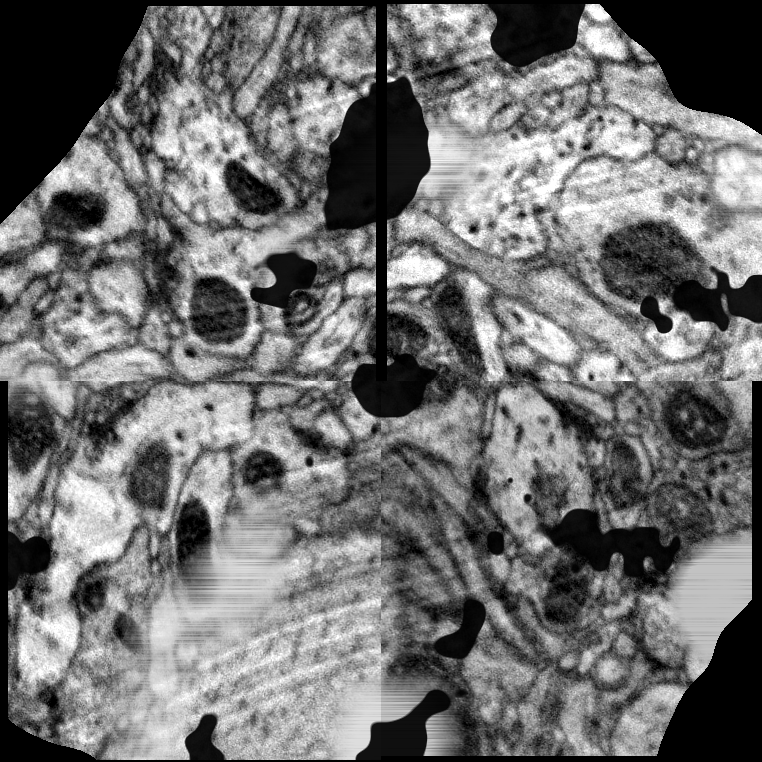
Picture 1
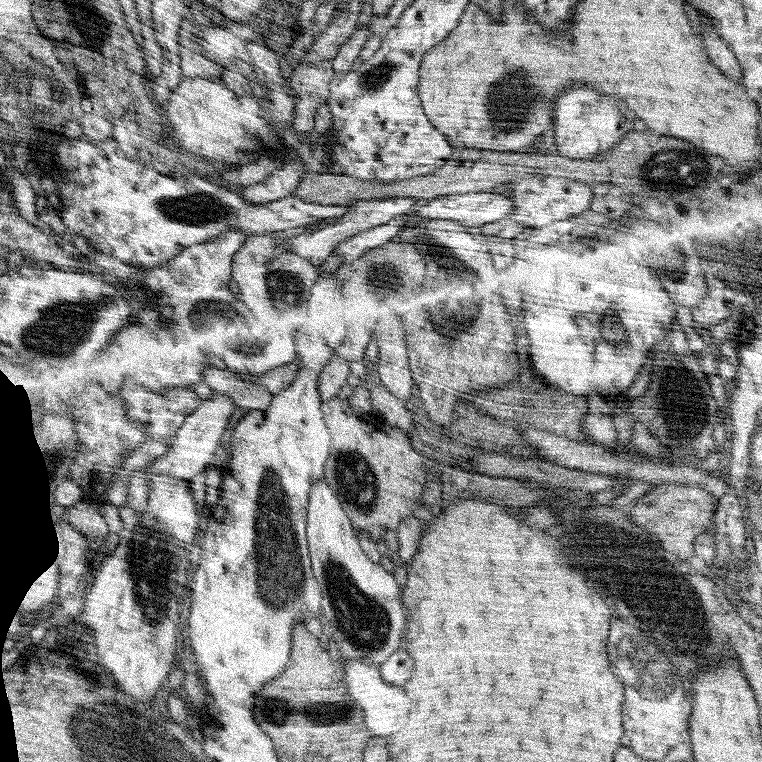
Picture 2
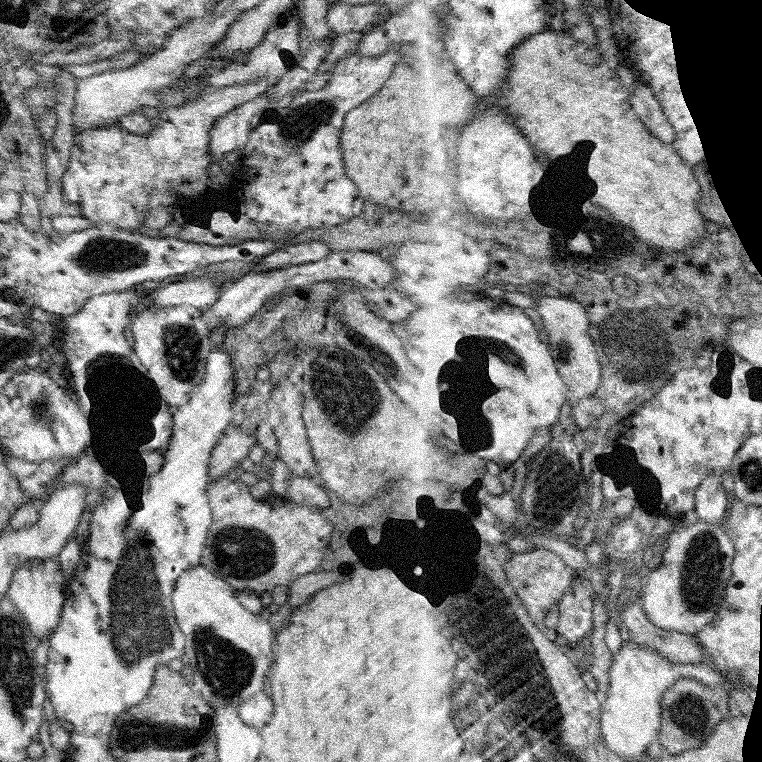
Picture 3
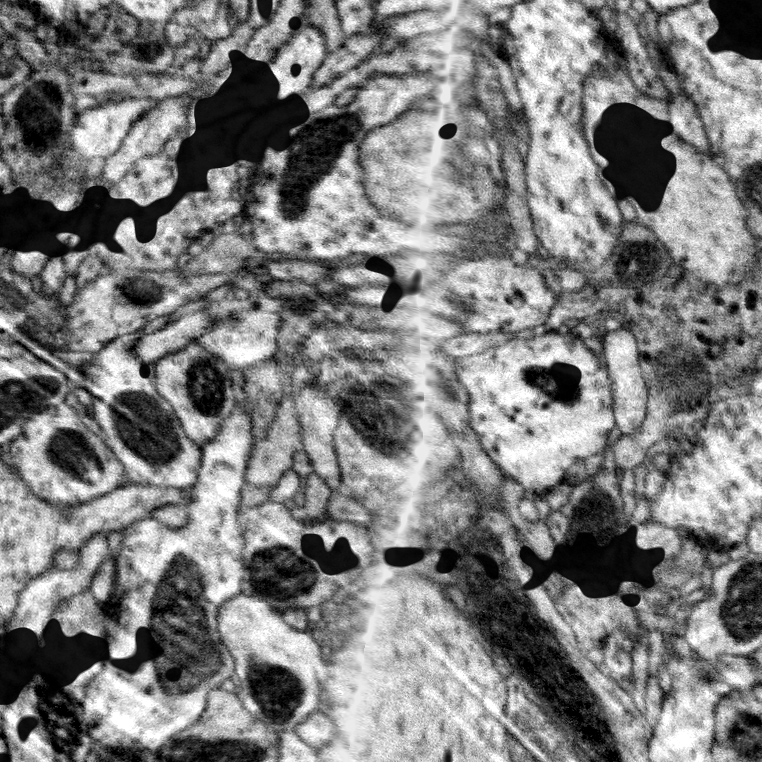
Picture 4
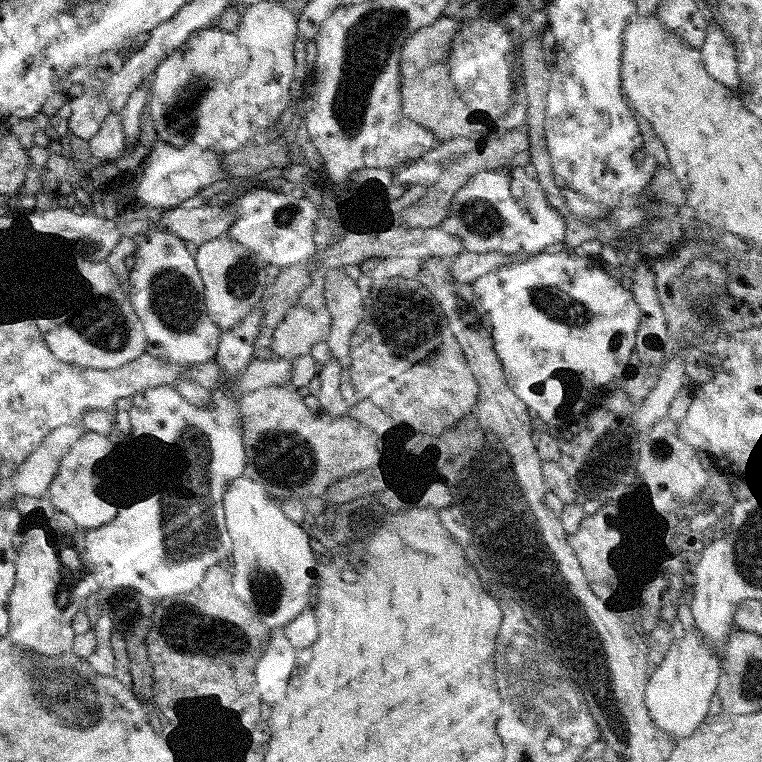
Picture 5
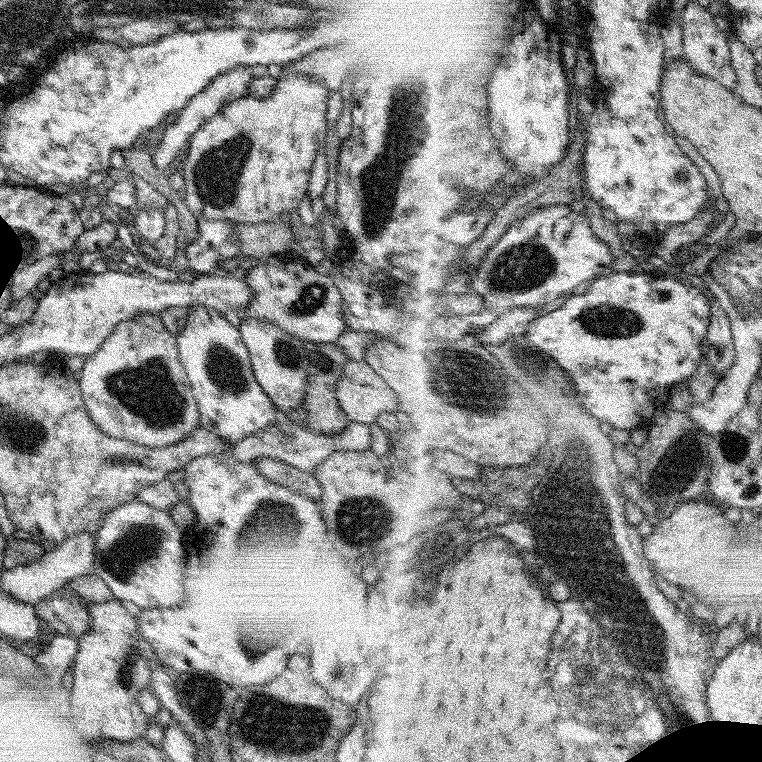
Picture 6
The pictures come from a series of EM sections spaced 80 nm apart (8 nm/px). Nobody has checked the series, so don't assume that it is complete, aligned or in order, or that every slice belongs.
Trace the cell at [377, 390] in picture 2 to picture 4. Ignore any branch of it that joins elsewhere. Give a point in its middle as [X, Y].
[343, 509]

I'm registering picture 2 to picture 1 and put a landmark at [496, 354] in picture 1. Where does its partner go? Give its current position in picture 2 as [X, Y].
[469, 245]

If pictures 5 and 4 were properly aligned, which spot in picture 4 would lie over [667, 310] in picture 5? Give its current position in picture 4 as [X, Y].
[648, 379]

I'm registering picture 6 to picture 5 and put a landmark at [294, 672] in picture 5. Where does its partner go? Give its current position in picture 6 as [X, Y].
[369, 738]

